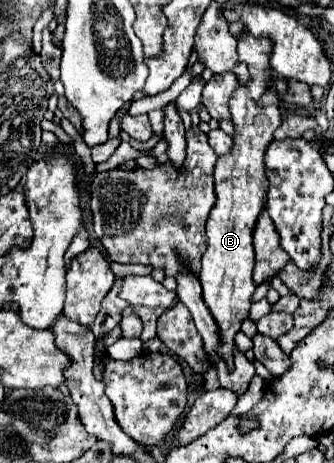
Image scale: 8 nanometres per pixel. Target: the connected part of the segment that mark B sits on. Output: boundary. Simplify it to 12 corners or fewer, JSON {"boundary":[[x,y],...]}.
{"boundary":[[238,37],[250,81],[232,93],[234,145],[214,167],[200,283],[232,371],[252,305],[252,233],[280,107],[272,41]]}

